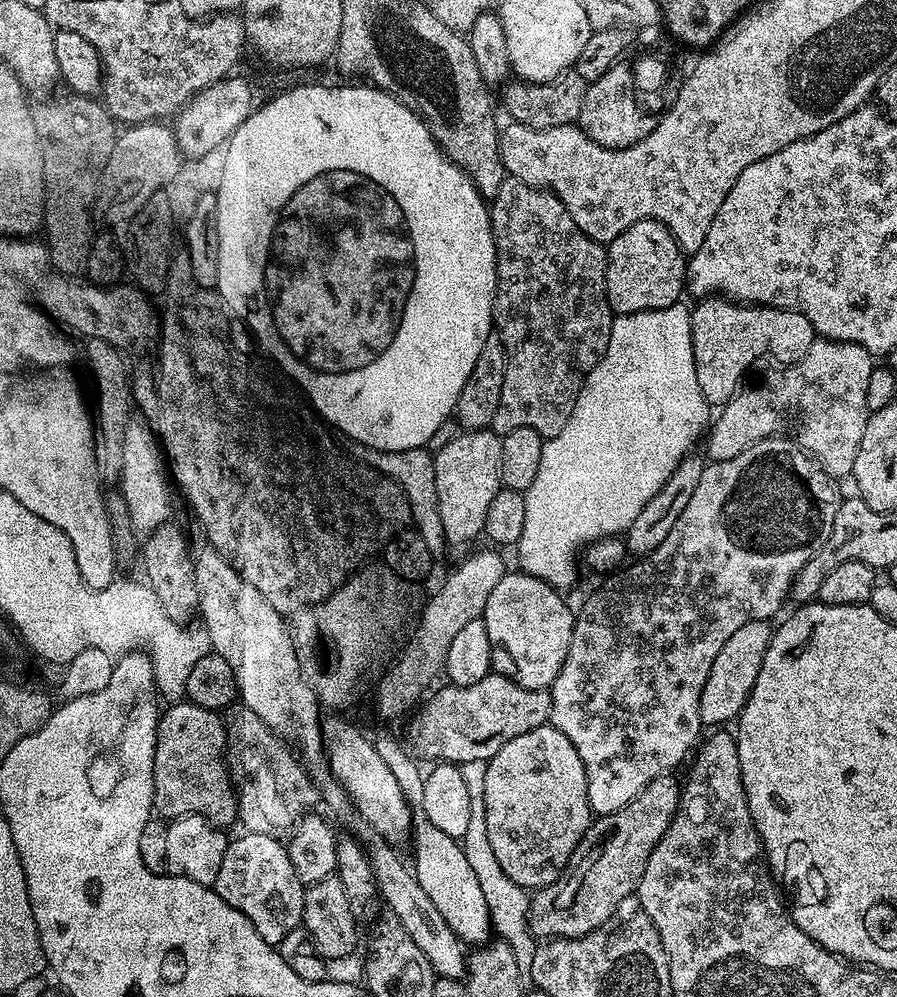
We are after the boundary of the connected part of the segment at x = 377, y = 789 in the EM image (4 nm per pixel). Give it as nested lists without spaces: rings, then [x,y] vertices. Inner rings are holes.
[[[328,714],[321,719],[320,736],[324,740],[324,754],[328,761],[328,769],[332,771],[332,776],[337,782],[348,791],[352,798],[353,809],[362,817],[365,822],[372,824],[382,838],[386,838],[389,844],[401,846],[400,844],[409,843],[413,835],[414,812],[405,798],[403,790],[398,786],[398,778],[390,774],[390,766],[382,762],[382,757],[376,753],[376,745],[371,739],[368,740],[351,724],[348,720],[343,720],[340,714]]]

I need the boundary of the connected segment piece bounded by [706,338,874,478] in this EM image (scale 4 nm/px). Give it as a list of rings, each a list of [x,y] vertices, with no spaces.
[[[818,338],[798,362],[772,367],[776,368],[766,369],[753,384],[745,383],[737,388],[728,403],[719,409],[720,417],[711,421],[710,431],[706,436],[707,459],[729,460],[742,454],[742,450],[754,446],[759,440],[769,440],[771,436],[785,436],[795,440],[798,447],[818,458],[820,467],[829,476],[851,477],[854,458],[858,458],[858,446],[862,442],[862,430],[866,430],[870,415],[866,406],[866,386],[870,383],[870,374],[874,367],[872,353],[850,342]]]

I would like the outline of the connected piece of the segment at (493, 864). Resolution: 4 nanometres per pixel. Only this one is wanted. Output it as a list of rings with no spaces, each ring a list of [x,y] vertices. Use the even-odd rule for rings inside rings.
[[[480,763],[475,767],[476,780],[474,776],[475,790],[471,794],[470,823],[469,829],[461,839],[461,845],[468,863],[470,863],[483,891],[483,895],[489,906],[491,925],[495,933],[501,935],[501,941],[508,944],[514,950],[514,958],[517,959],[518,970],[521,981],[529,981],[533,970],[534,954],[538,947],[536,937],[530,928],[530,901],[531,895],[527,889],[518,886],[510,881],[498,863],[498,858],[494,856],[494,850],[490,844],[490,838],[486,829],[486,772],[487,763]]]

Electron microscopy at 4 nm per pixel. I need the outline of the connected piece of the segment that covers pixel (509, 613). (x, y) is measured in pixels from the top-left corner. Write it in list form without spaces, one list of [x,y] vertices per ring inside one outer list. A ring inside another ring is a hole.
[[[523,570],[515,571],[505,571],[484,607],[482,619],[490,634],[492,671],[510,678],[510,682],[518,682],[526,690],[548,690],[554,678],[558,678],[566,654],[570,654],[576,612],[542,578],[534,578]]]

